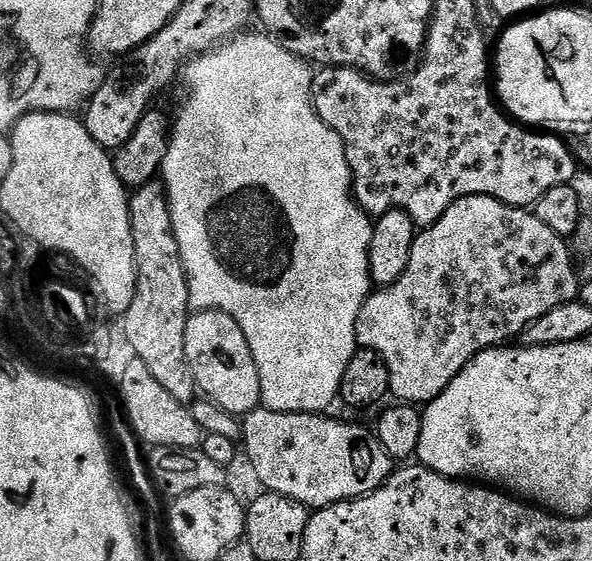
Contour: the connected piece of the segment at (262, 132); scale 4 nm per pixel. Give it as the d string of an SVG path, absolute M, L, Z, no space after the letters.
M243 32L229 39L229 41L217 47L213 52L197 55L186 63L180 75L180 82L186 85L186 99L182 102L182 111L179 112L178 118L176 114L172 122L170 143L168 144L168 152L164 156L164 164L160 171L160 182L166 192L166 202L170 205L170 219L172 220L172 228L176 236L178 255L188 280L188 296L190 297L191 311L222 310L228 316L232 316L232 320L236 320L236 324L240 324L240 332L244 332L244 340L248 340L248 348L252 348L252 360L256 360L256 372L260 372L261 405L265 409L275 410L276 412L292 412L293 414L321 414L329 411L328 408L333 404L334 398L336 402L336 399L339 397L338 389L344 380L344 368L348 368L348 360L352 360L355 350L359 349L358 341L356 340L356 320L360 316L360 308L372 293L370 269L368 268L368 244L372 244L374 222L371 215L363 212L354 200L350 165L348 164L348 156L344 152L344 144L340 140L340 136L335 130L328 128L328 124L324 124L324 120L320 120L320 116L314 111L314 101L310 99L310 89L314 83L315 71L312 69L311 63L307 62L305 58L297 58L296 55L289 54L279 42L275 42L273 38L265 33L250 33Z

